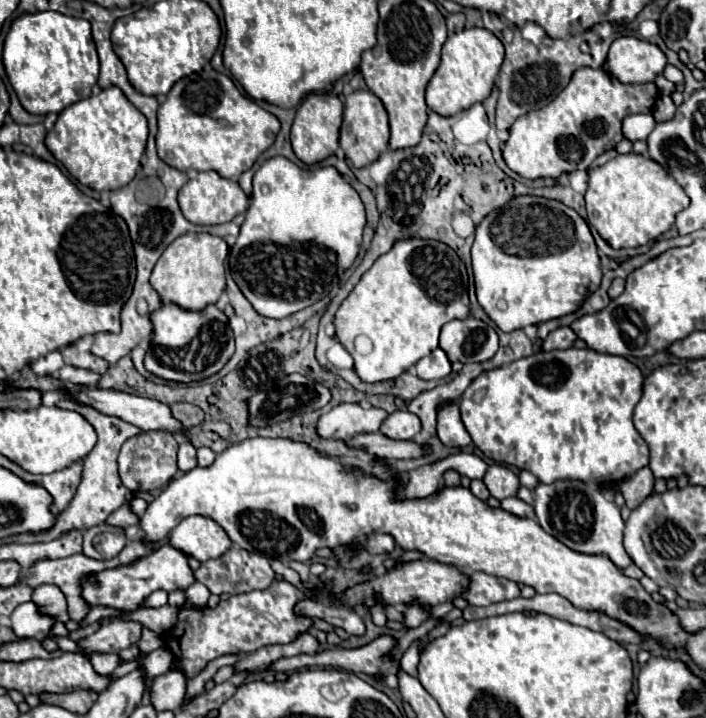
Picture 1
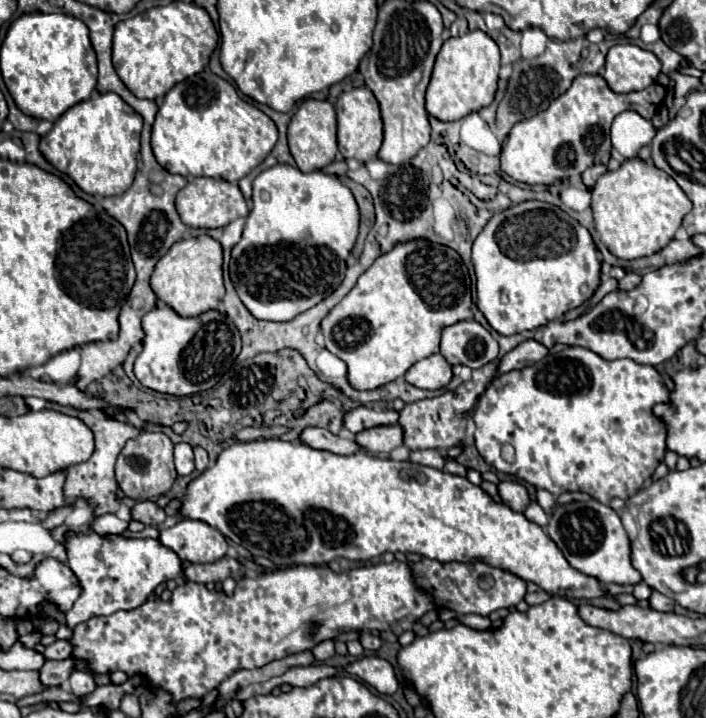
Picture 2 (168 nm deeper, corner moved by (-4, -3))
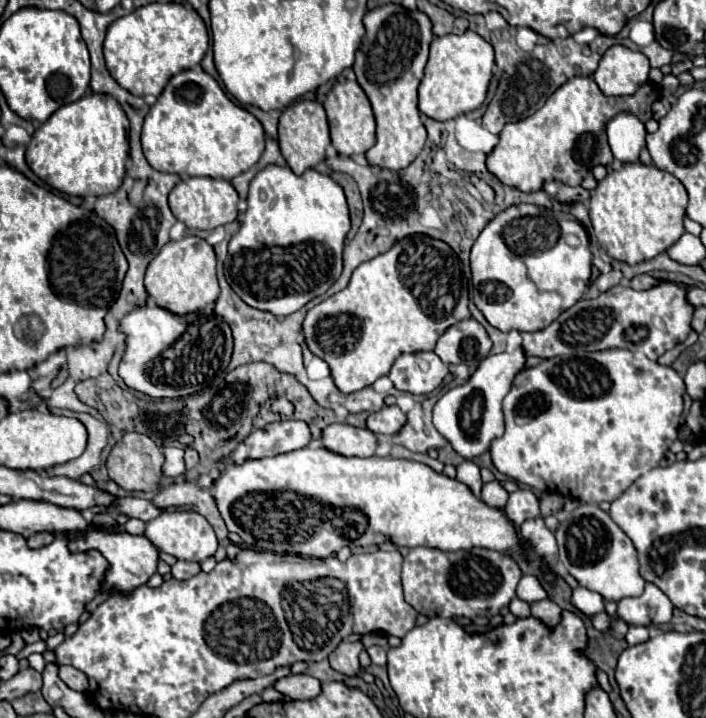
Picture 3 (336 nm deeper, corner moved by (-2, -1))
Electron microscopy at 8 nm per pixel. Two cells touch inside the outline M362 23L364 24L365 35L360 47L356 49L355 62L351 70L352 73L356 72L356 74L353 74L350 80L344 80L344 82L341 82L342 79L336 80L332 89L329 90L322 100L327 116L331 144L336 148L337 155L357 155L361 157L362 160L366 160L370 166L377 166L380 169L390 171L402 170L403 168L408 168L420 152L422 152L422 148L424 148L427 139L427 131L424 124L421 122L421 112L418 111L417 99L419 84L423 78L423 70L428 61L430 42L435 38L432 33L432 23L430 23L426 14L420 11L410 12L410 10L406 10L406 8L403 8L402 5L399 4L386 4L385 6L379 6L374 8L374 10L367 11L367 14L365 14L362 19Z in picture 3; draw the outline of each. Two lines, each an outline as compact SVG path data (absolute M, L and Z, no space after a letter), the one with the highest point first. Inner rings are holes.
M386 4L367 11L362 23L365 35L360 47L356 49L355 62L351 72L356 72L353 74L353 78L358 81L359 86L370 101L377 128L376 142L364 152L361 158L366 160L370 166L377 166L380 169L402 170L408 168L422 152L427 139L427 131L421 122L421 112L418 111L417 99L423 70L428 61L430 42L435 38L432 33L432 23L426 14L420 11L410 12L399 4Z
M353 77L350 80L336 80L332 89L322 100L327 116L332 146L336 148L337 155L362 157L368 148L376 142L376 121L370 101Z

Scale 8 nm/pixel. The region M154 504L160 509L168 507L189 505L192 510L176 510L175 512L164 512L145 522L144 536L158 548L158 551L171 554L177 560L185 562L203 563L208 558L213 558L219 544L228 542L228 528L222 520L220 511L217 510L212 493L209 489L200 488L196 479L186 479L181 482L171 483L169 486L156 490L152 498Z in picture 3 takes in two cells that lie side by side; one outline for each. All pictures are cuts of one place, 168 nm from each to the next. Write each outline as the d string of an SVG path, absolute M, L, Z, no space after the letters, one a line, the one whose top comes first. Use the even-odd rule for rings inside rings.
M196 479L174 482L166 487L160 486L152 499L160 509L189 505L193 511L202 514L208 520L220 544L228 542L229 531L221 518L220 511L217 510L212 493L209 489L200 488Z
M193 510L161 513L157 518L145 522L143 535L158 548L158 551L171 554L177 560L185 560L185 562L203 563L206 559L213 558L220 544L208 520Z

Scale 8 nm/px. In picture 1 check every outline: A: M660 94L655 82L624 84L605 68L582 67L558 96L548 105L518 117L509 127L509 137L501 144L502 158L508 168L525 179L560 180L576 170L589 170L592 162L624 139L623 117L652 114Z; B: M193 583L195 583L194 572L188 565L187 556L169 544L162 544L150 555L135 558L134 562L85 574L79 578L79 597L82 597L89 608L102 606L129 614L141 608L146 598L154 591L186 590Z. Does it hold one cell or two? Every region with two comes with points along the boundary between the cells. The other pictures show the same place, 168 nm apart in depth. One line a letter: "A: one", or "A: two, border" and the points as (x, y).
A: one
B: one

